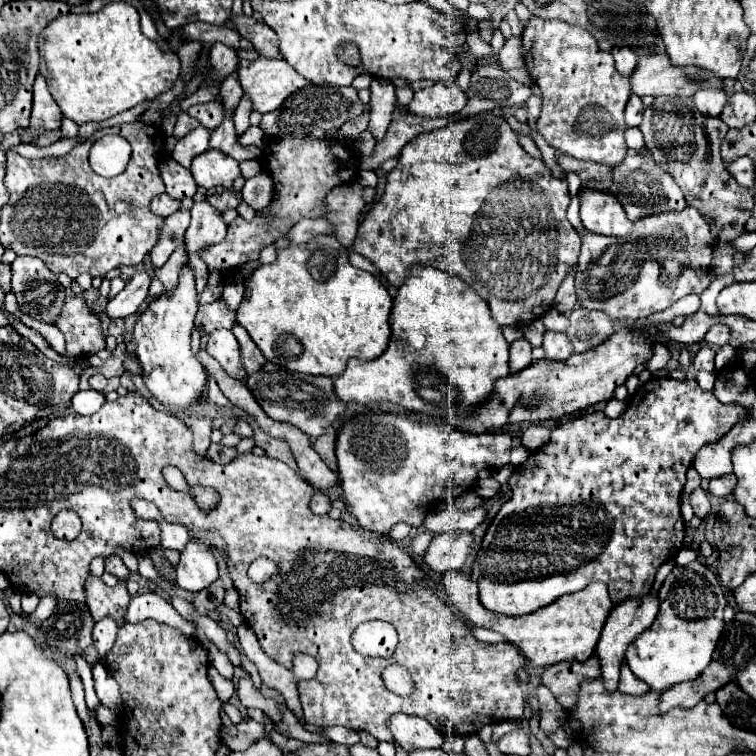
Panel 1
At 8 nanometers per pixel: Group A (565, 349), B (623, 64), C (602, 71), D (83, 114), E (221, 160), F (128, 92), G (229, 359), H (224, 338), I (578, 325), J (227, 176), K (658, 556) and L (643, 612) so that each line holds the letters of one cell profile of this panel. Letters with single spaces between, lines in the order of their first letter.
A
B
C
D F
E J
G H
I
K
L

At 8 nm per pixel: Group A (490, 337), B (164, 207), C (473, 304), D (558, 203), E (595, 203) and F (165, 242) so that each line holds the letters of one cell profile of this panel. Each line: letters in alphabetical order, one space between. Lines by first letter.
A C
B
D
E
F

